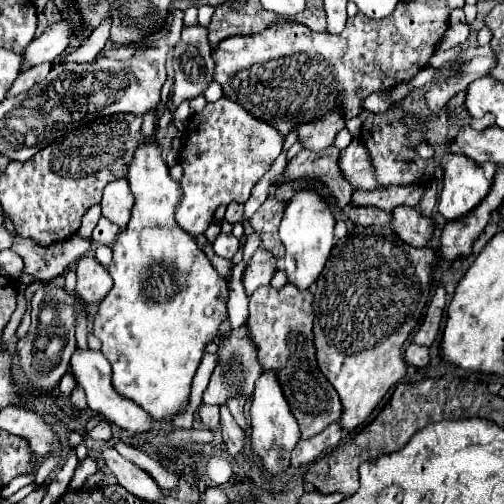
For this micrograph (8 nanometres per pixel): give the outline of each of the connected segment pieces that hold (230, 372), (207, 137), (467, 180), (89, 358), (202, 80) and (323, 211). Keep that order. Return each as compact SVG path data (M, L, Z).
M242 324L234 330L230 330L228 338L224 342L218 344L218 364L212 372L210 384L204 390L204 402L206 404L216 404L216 406L224 406L228 402L228 398L232 398L232 394L248 394L252 396L254 392L254 384L262 374L262 366L256 358L256 346L252 346L252 338L248 338L248 326Z
M228 98L210 102L202 112L192 114L186 130L184 148L180 152L180 166L184 168L180 186L184 198L178 206L176 222L188 234L198 236L204 234L220 204L244 204L250 198L256 182L282 152L284 136L274 126L252 118L240 104Z
M448 154L442 158L444 180L438 210L446 220L468 216L490 190L482 168L462 154Z
M78 348L70 360L70 368L76 374L76 382L86 390L88 406L94 412L100 412L104 418L108 418L110 422L114 422L116 426L120 426L122 430L128 430L132 434L142 434L152 428L154 418L146 410L140 410L140 406L136 406L136 402L132 402L128 398L120 398L120 394L116 394L116 390L112 390L112 368L108 366L108 360L104 358L102 352Z
M184 26L180 42L174 46L174 98L196 98L212 82L214 62L210 58L208 28Z
M298 190L284 210L284 218L280 222L280 240L286 246L284 260L288 280L300 290L310 288L318 280L334 246L334 214L324 196L320 196L316 190Z

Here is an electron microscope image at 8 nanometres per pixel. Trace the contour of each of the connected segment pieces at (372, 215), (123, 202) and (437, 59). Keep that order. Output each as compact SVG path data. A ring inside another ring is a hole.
M352 206L348 210L348 218L358 226L372 226L372 224L390 224L392 214L378 210L374 206Z
M122 178L122 180L116 180L116 182L110 182L106 188L104 188L104 198L102 198L102 214L118 224L120 228L128 224L128 218L130 218L130 212L132 212L132 192L128 188L128 182Z
M460 45L455 46L444 52L440 52L439 50L437 50L431 57L427 67L432 67L435 69L441 68L450 60L454 60L454 58L456 58L456 56L461 52L461 50L462 48Z

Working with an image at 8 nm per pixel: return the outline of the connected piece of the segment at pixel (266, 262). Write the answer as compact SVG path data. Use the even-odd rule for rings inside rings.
M258 248L252 256L246 272L244 272L244 288L250 296L258 286L268 286L272 280L272 274L276 272L276 256L270 250Z

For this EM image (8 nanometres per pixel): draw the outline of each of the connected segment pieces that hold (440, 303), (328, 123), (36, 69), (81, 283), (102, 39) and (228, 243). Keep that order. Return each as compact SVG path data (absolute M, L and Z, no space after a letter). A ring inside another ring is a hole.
M438 288L422 326L414 334L414 342L416 344L424 344L424 346L432 346L434 344L434 340L440 334L440 324L442 324L444 310L446 310L446 292L444 292L444 288Z
M334 110L332 114L320 118L320 122L308 122L308 126L300 126L298 140L308 150L326 150L344 126L346 126L344 110Z
M44 62L44 64L40 64L40 66L32 66L32 68L24 70L24 72L16 78L16 82L14 82L14 86L10 88L8 96L18 96L18 94L22 94L22 92L30 90L30 88L32 88L32 84L40 82L42 78L46 78L46 74L48 74L48 72L50 72L50 64L48 64L48 62Z
M82 256L76 264L76 274L78 274L78 284L76 284L76 294L90 306L98 304L104 294L110 292L112 288L112 278L106 272L106 268L92 256Z
M106 18L76 52L64 56L64 62L90 62L90 60L94 60L96 54L106 46L106 42L110 38L110 28L112 28L112 20Z
M220 234L212 246L218 256L230 260L238 252L238 238L234 234Z

